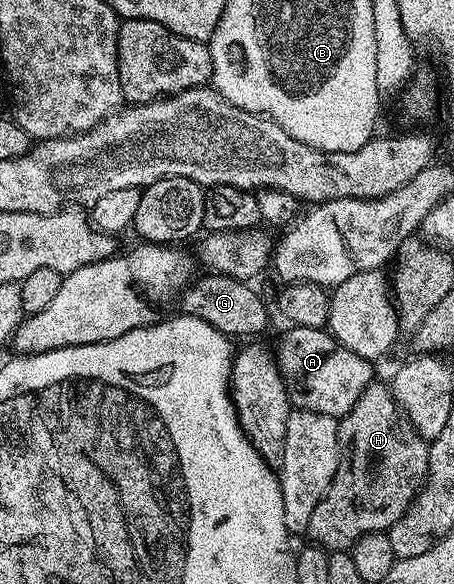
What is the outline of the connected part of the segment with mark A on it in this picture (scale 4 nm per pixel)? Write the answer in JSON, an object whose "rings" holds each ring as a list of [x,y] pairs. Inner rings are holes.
{"rings":[[[294,325],[285,330],[280,337],[280,346],[277,347],[276,353],[274,352],[274,360],[280,367],[289,402],[297,409],[309,409],[318,415],[330,415],[337,419],[344,417],[352,410],[354,403],[358,403],[362,391],[366,391],[366,387],[373,384],[373,362],[362,359],[360,355],[354,355],[352,351],[346,351],[332,338],[327,328],[315,329]]]}

